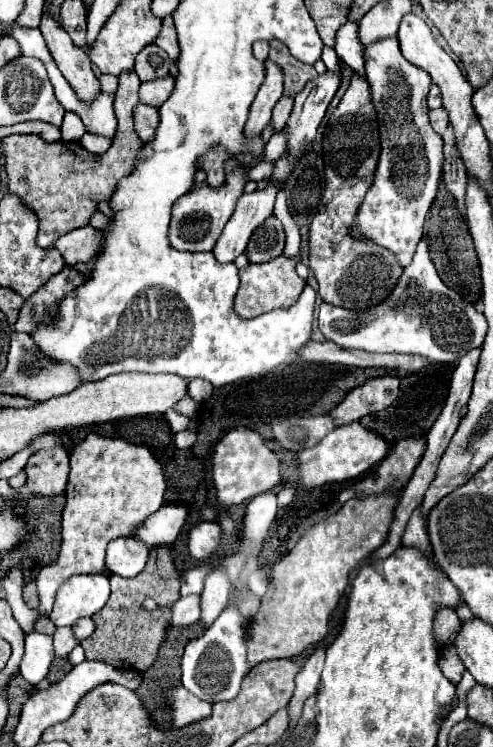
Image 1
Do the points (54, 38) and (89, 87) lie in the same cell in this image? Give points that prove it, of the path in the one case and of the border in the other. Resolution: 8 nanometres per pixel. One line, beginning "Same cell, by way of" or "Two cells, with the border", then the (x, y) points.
Same cell, by way of (79, 79)

